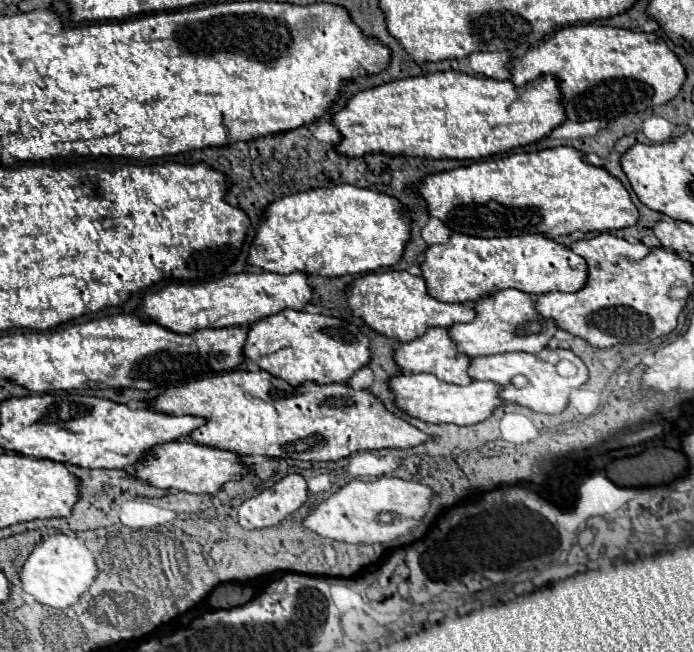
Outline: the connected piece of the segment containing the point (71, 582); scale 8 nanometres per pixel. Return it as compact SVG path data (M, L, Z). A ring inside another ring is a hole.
M50 534L24 560L20 570L20 582L24 592L34 596L38 602L48 604L52 608L68 608L72 606L82 592L88 590L96 576L96 562L90 550L82 540L66 534Z

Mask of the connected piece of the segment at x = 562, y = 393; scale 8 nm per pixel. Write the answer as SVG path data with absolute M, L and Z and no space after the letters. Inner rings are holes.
M558 350L558 360L564 358L564 374L558 372L558 364L554 364L548 356L548 362L542 360L536 354L528 354L528 352L512 352L512 354L492 354L492 356L476 356L470 360L468 366L468 376L472 380L490 380L496 386L500 386L500 400L504 402L514 402L520 404L524 408L530 408L534 412L544 412L544 414L560 414L566 404L568 404L568 396L574 388L582 386L588 380L588 368L584 366L584 362L572 354L570 350ZM522 374L528 380L528 388L516 388L512 386L512 378Z

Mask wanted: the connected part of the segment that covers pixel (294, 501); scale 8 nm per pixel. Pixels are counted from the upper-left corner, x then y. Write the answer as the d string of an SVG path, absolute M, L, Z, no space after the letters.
M292 472L286 474L272 488L244 500L238 506L238 522L242 528L266 528L276 526L286 516L296 512L308 498L308 488L304 476Z

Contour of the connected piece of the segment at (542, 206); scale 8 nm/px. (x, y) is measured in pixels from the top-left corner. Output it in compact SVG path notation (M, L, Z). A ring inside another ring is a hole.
M546 148L538 152L508 154L504 158L492 158L460 166L440 174L428 174L418 184L420 198L428 204L428 214L440 218L452 232L478 236L478 238L500 238L520 234L544 234L556 240L558 236L572 232L604 232L616 228L628 228L636 224L638 210L630 200L628 190L610 176L604 168L590 166L582 160L582 154L574 148Z

